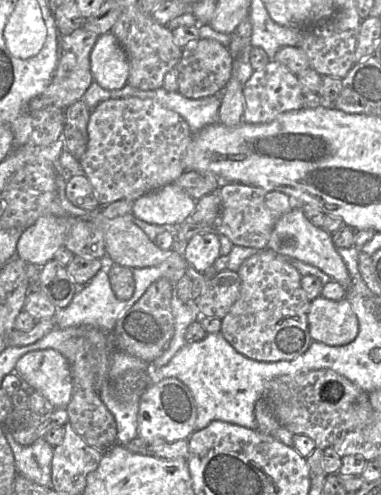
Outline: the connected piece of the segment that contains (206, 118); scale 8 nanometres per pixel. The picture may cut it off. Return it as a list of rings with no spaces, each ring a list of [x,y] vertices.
[[[129,84],[110,91],[111,98],[139,97],[153,99],[164,107],[175,111],[188,123],[192,133],[218,122],[222,90],[215,95],[188,99],[178,91],[167,91],[163,87],[153,90],[141,90]]]

